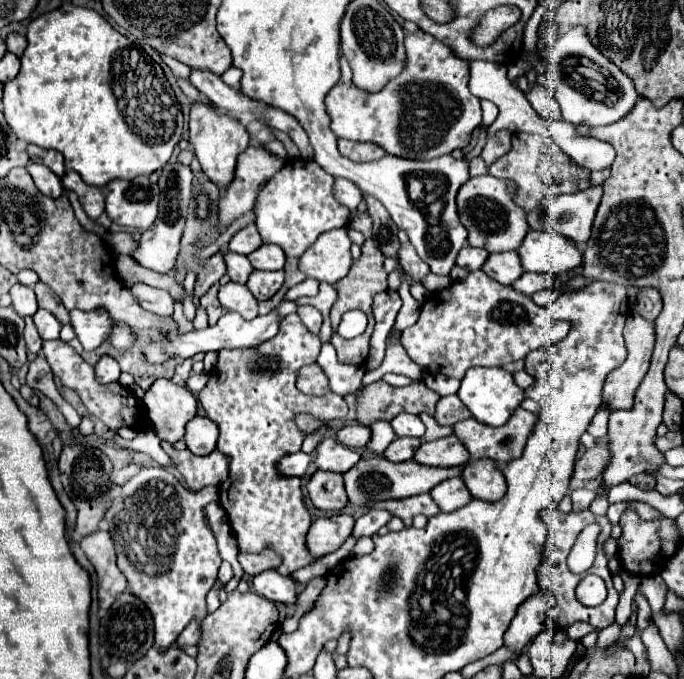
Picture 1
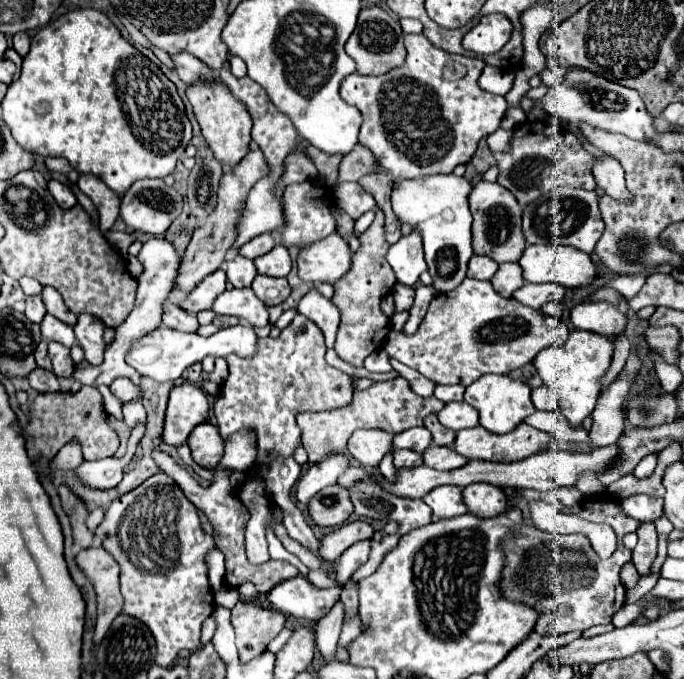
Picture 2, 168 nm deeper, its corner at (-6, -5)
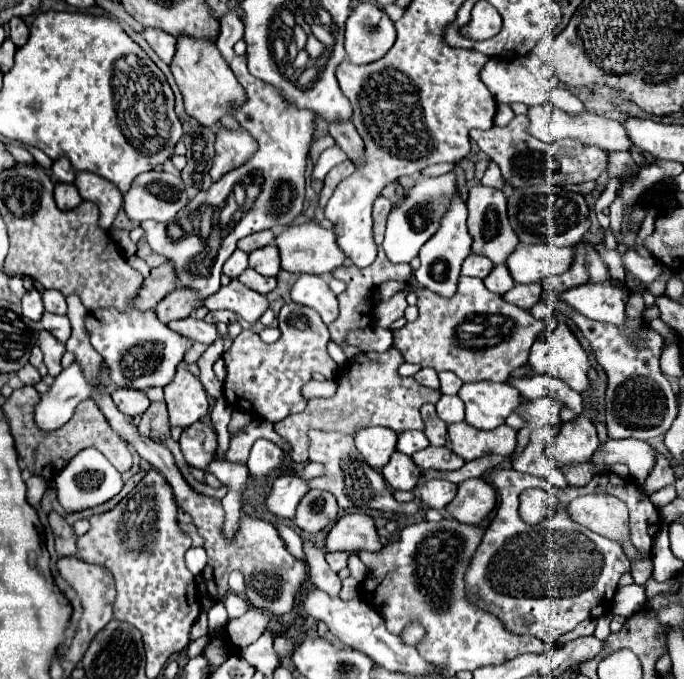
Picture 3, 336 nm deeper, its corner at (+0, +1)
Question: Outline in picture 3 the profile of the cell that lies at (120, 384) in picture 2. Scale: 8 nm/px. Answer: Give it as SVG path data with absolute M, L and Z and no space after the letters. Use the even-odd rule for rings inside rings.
M112 389L112 399L116 407L128 417L144 415L144 411L150 405L146 393L140 393L136 389Z

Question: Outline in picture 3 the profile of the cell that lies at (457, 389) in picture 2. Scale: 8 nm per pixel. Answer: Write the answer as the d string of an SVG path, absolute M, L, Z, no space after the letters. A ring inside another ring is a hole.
M442 371L438 377L440 377L440 391L442 391L444 395L456 395L456 393L460 391L460 387L464 385L464 383L460 381L460 377L456 377L456 375L450 373L450 371Z

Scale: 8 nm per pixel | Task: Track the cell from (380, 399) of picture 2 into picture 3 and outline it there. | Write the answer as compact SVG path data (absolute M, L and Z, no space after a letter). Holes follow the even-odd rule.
M390 347L384 353L368 351L360 353L360 357L346 361L336 375L336 395L332 397L318 397L310 399L306 409L296 415L288 415L284 421L274 425L274 431L292 447L292 461L306 463L308 461L308 429L320 431L342 431L354 435L366 427L388 427L396 433L410 431L410 429L424 429L420 419L420 407L424 403L436 403L440 399L440 391L428 389L416 383L414 377L400 377L398 367L404 363L402 353Z

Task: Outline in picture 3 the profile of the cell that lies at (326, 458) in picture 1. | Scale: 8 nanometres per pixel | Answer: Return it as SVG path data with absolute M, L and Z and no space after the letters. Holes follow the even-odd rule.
M280 475L274 479L272 491L264 501L264 511L278 519L292 519L296 505L308 493L308 481L302 481L292 475Z

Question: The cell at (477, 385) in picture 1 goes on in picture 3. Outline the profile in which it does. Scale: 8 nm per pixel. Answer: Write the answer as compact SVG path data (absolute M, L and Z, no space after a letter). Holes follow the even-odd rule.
M464 383L458 397L466 405L466 423L476 429L496 429L520 405L522 395L506 383Z

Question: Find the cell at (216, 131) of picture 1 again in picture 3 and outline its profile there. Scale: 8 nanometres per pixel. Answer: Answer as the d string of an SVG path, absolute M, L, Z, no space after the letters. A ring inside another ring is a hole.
M176 37L176 55L170 63L170 71L184 95L186 111L202 125L214 127L220 117L228 113L232 103L244 103L244 89L238 85L230 65L216 49L216 41L196 41L192 37Z

